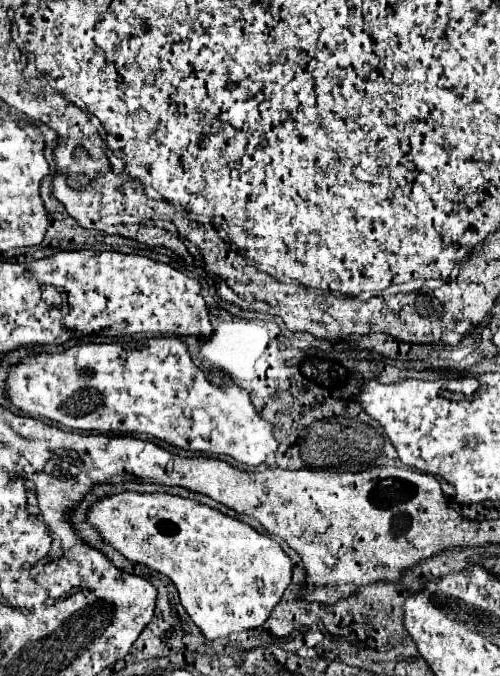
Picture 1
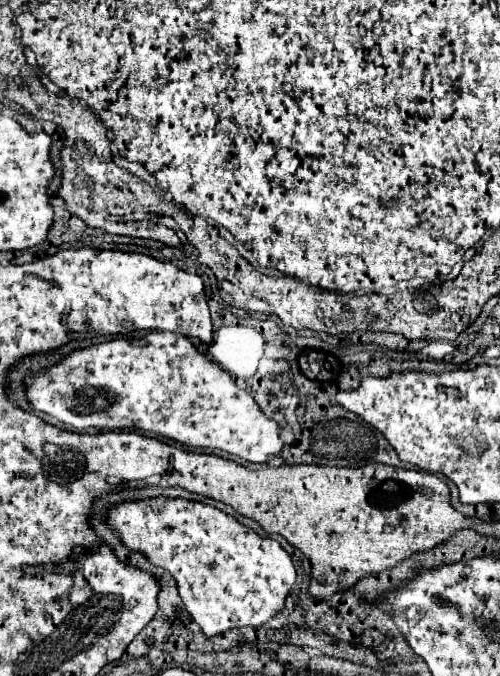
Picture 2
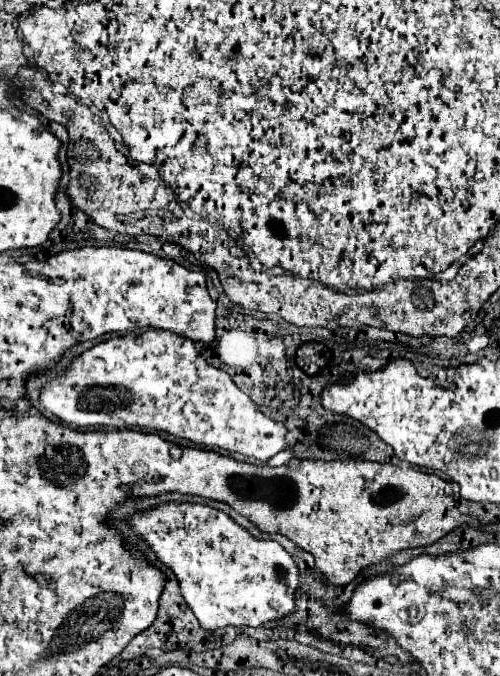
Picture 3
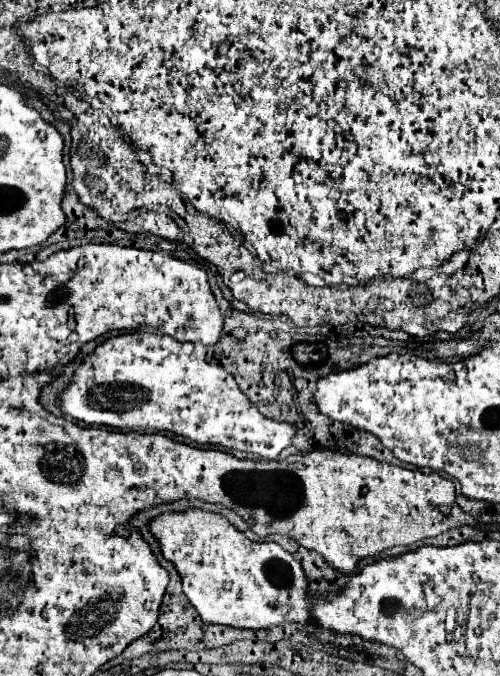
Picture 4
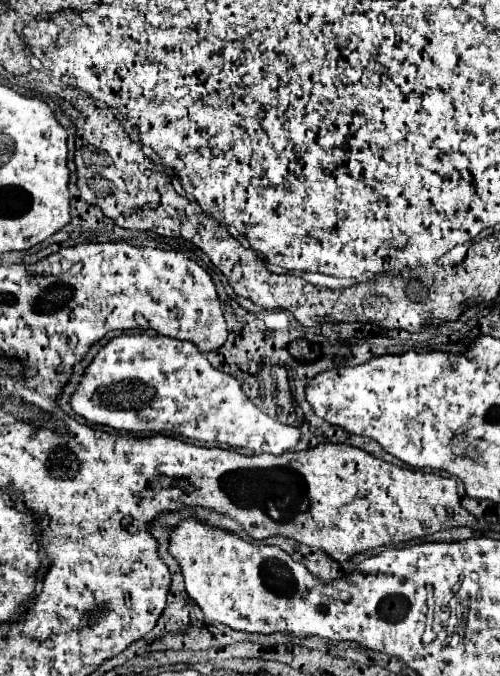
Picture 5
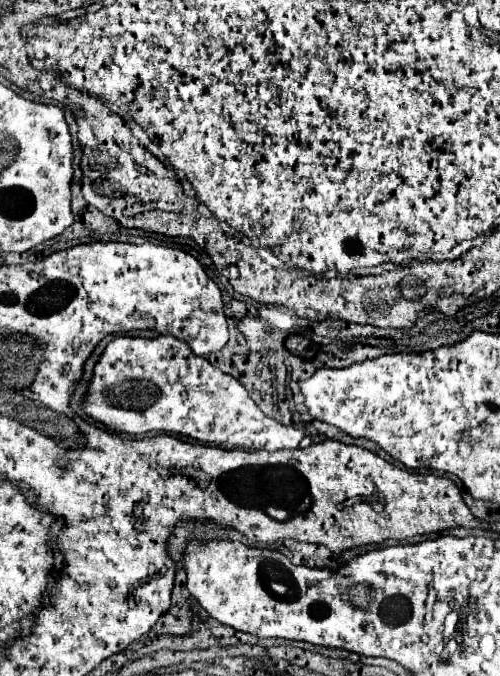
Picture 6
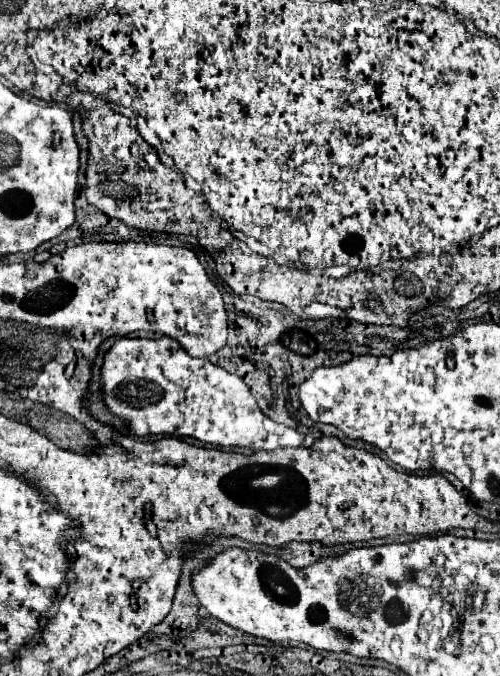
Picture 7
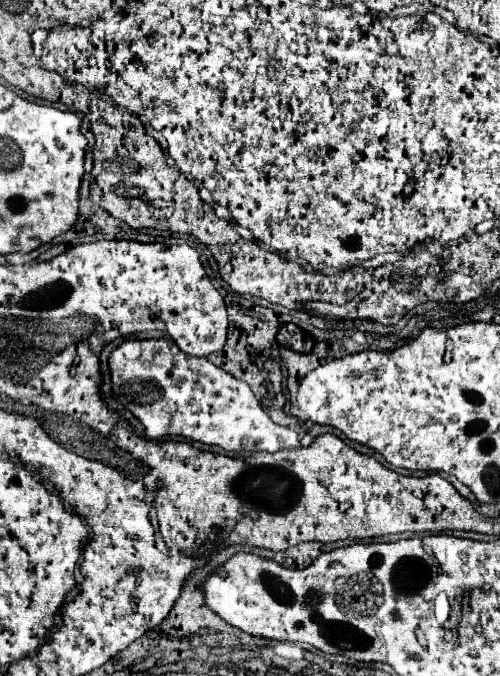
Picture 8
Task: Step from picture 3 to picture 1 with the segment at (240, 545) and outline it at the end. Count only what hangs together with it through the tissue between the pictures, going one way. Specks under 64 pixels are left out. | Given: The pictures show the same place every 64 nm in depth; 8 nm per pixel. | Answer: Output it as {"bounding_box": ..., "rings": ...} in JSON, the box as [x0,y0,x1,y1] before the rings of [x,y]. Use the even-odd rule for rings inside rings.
{"bounding_box":[88,492,292,640],"rings":[[[160,492],[116,494],[96,502],[88,514],[88,522],[130,562],[146,564],[150,570],[166,574],[178,588],[180,602],[190,614],[192,622],[208,640],[262,626],[292,580],[292,560],[276,540],[258,534],[252,526],[222,514],[220,510],[180,496]]]}

